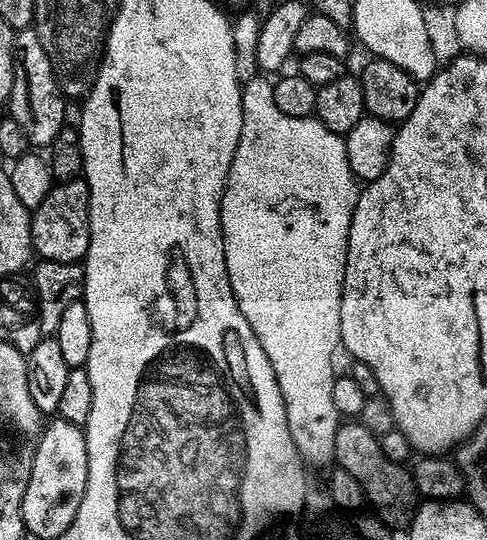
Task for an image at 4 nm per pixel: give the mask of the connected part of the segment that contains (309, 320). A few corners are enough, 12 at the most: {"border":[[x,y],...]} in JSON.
{"border":[[243,83],[220,226],[292,442],[333,457],[359,181]]}

